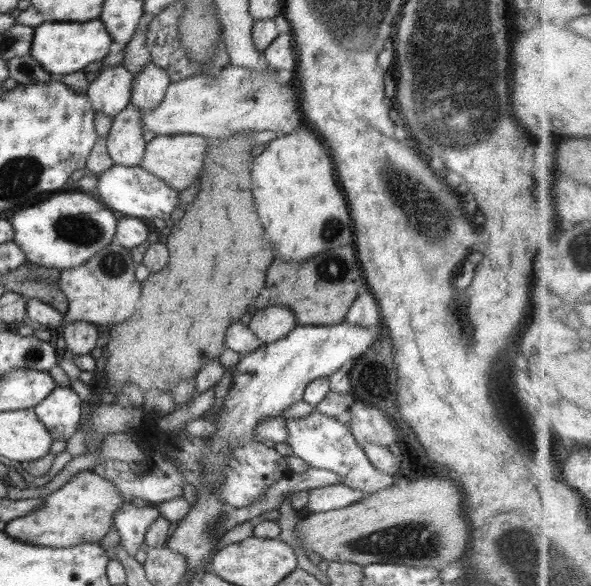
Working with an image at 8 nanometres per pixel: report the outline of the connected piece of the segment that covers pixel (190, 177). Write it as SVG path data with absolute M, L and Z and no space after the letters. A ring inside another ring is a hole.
M158 135L145 146L140 167L168 183L176 191L188 189L198 179L198 173L204 169L210 143L208 139L196 135Z

